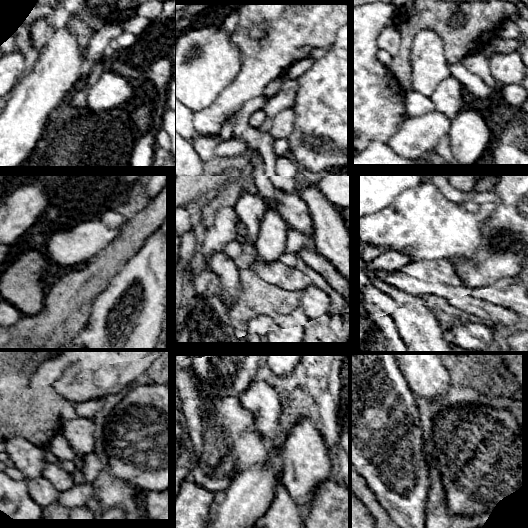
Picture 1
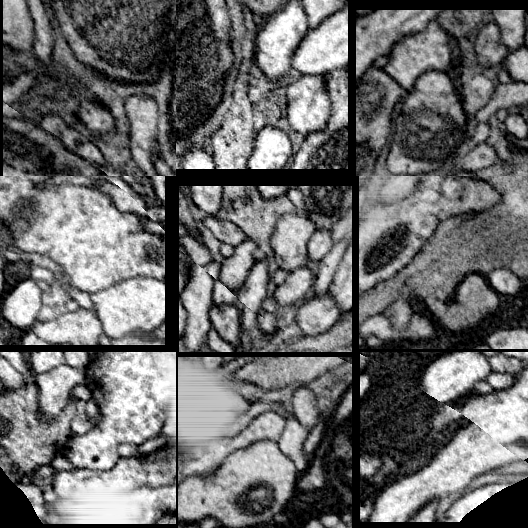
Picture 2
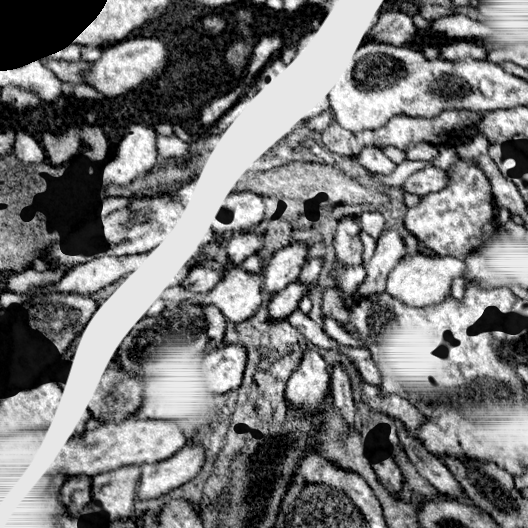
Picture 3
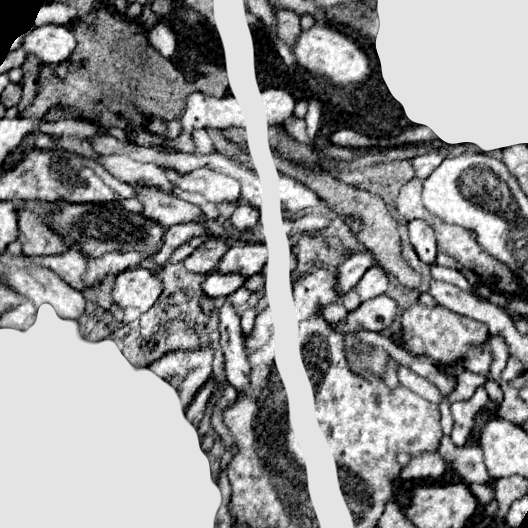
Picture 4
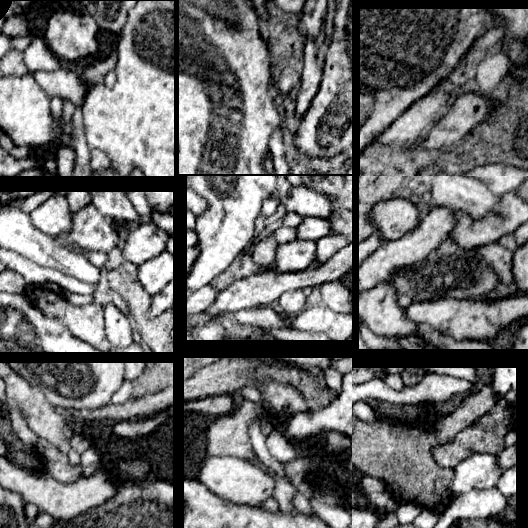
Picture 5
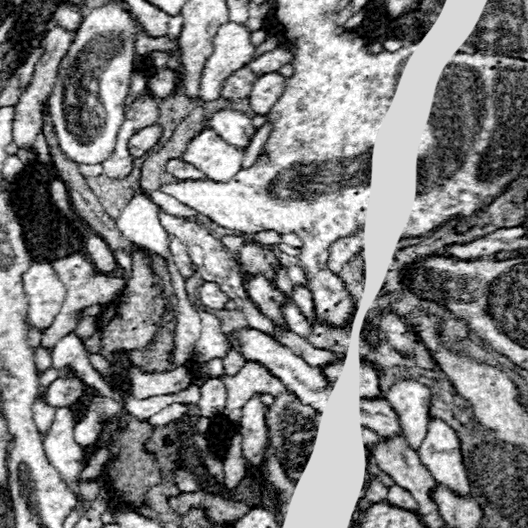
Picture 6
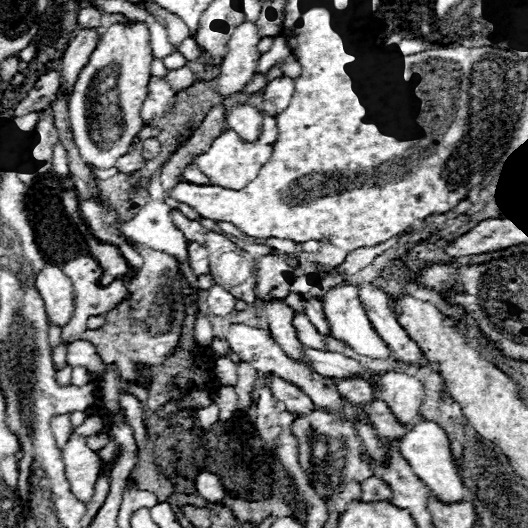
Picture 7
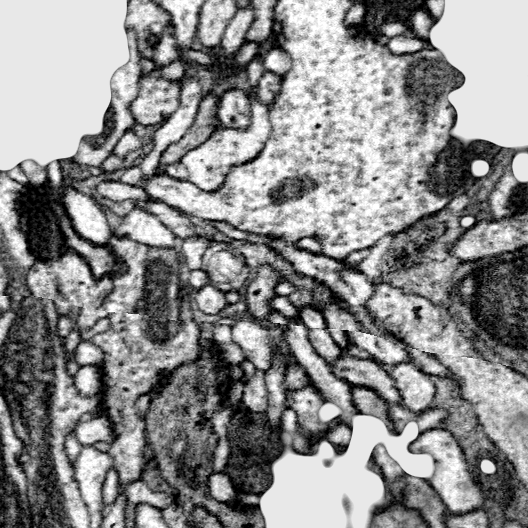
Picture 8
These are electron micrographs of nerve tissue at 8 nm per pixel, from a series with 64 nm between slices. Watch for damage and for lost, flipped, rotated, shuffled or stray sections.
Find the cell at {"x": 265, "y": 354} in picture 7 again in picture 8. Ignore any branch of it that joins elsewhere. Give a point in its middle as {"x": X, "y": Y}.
{"x": 256, "y": 342}

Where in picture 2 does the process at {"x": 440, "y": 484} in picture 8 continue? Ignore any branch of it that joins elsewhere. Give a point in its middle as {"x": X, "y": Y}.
{"x": 276, "y": 41}

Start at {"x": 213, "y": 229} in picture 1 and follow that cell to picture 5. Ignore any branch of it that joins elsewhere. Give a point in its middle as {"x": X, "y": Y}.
{"x": 293, "y": 302}

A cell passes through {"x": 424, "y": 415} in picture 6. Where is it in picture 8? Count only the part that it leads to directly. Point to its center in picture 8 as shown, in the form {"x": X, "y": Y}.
{"x": 416, "y": 389}

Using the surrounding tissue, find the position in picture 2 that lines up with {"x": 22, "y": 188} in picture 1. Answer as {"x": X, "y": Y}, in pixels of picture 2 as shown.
{"x": 449, "y": 392}

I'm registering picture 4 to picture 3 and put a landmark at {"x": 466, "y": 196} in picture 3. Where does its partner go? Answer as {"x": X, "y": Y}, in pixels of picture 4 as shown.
{"x": 465, "y": 329}

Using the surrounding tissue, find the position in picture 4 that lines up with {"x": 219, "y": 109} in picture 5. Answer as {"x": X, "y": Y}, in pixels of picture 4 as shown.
{"x": 277, "y": 425}

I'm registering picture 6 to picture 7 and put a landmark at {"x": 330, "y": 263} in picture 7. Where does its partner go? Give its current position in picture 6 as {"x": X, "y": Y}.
{"x": 321, "y": 260}

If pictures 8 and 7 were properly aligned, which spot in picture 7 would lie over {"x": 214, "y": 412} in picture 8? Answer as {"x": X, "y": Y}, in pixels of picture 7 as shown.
{"x": 205, "y": 411}

